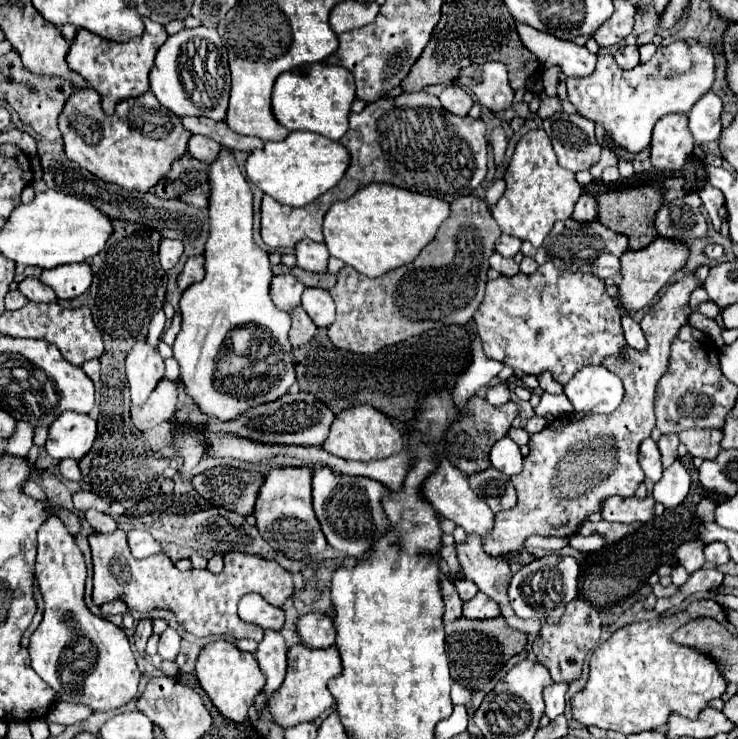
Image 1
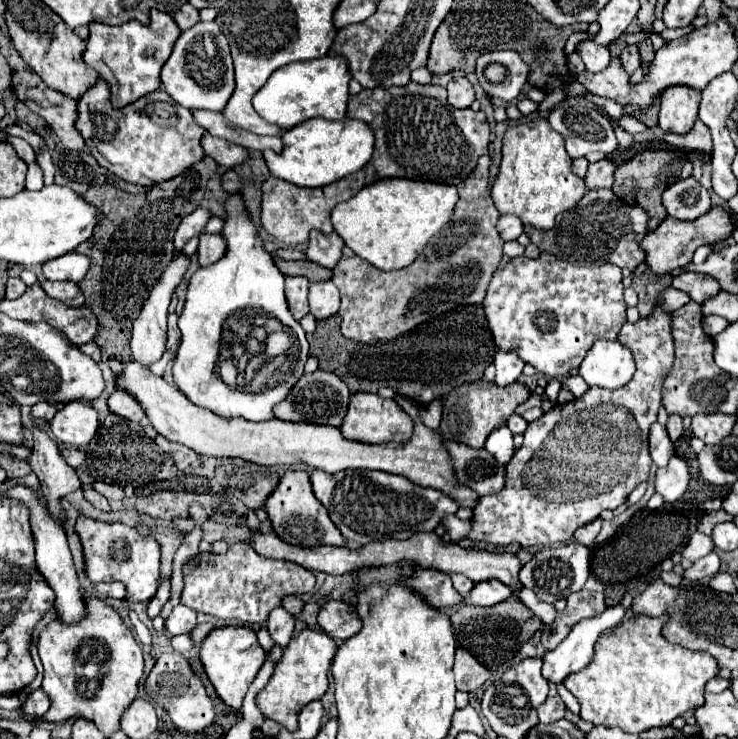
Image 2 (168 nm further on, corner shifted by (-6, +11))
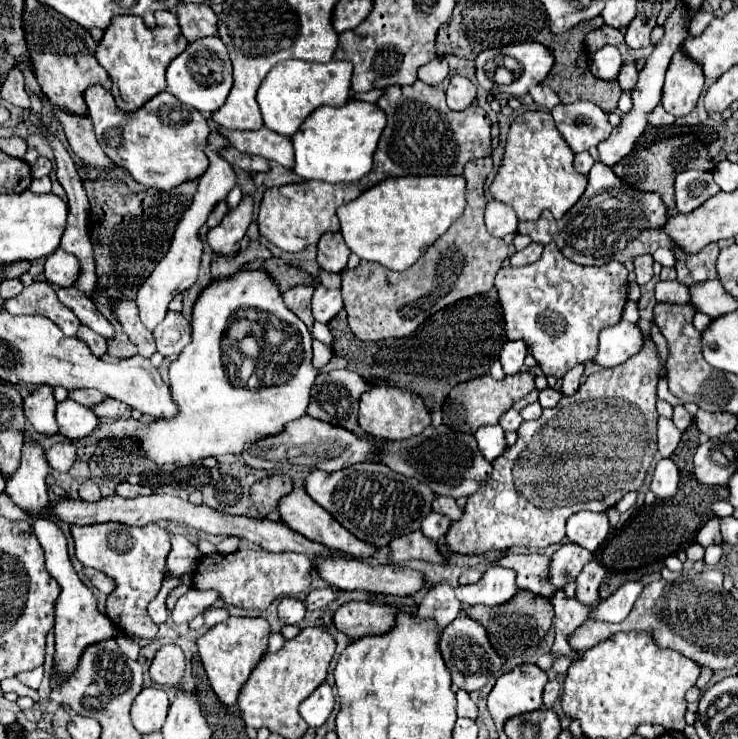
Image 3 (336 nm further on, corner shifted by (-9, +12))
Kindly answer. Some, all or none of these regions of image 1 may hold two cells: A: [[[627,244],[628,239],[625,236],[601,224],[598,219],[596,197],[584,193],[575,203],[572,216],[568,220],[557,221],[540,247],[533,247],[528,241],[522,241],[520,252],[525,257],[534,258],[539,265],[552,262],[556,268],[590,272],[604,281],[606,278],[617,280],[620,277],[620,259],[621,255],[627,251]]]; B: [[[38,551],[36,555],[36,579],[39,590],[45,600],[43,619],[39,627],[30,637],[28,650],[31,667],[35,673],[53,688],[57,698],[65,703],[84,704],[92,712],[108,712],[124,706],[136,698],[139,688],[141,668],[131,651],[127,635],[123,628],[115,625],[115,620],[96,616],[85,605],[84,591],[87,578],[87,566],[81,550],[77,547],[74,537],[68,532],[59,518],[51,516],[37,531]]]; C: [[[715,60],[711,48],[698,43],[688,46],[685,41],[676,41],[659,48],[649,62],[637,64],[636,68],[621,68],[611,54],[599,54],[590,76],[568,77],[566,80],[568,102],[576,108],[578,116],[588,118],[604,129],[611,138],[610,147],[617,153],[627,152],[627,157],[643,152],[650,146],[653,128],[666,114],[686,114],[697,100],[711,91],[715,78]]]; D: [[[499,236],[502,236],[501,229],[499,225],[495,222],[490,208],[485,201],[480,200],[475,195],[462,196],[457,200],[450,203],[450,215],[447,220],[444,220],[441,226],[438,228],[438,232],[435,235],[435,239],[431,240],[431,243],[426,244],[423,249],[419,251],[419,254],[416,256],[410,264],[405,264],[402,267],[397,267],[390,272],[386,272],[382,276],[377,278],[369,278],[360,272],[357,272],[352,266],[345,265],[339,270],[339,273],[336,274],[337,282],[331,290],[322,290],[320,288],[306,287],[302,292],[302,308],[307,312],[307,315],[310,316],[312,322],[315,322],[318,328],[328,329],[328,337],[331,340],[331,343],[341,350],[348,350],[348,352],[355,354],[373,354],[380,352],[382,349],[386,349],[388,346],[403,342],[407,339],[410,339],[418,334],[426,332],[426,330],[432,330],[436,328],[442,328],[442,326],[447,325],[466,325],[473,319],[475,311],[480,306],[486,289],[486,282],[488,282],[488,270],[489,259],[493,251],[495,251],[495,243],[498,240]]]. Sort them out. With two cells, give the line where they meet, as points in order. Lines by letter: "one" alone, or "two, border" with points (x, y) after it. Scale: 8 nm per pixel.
A: two, border (570, 216), (572, 219), (582, 222), (590, 222), (597, 219)
B: one
C: one
D: two, border (329, 291), (328, 293), (335, 306), (335, 316), (328, 328)

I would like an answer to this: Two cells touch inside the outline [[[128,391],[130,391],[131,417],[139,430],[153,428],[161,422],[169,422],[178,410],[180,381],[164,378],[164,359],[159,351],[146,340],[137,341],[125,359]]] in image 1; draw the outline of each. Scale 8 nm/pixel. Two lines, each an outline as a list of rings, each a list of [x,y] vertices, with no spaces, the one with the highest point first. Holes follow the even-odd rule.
[[[146,340],[137,341],[125,359],[132,407],[145,405],[165,374],[164,359]]]
[[[161,379],[145,405],[131,408],[134,426],[139,430],[169,422],[178,410],[180,381]]]

